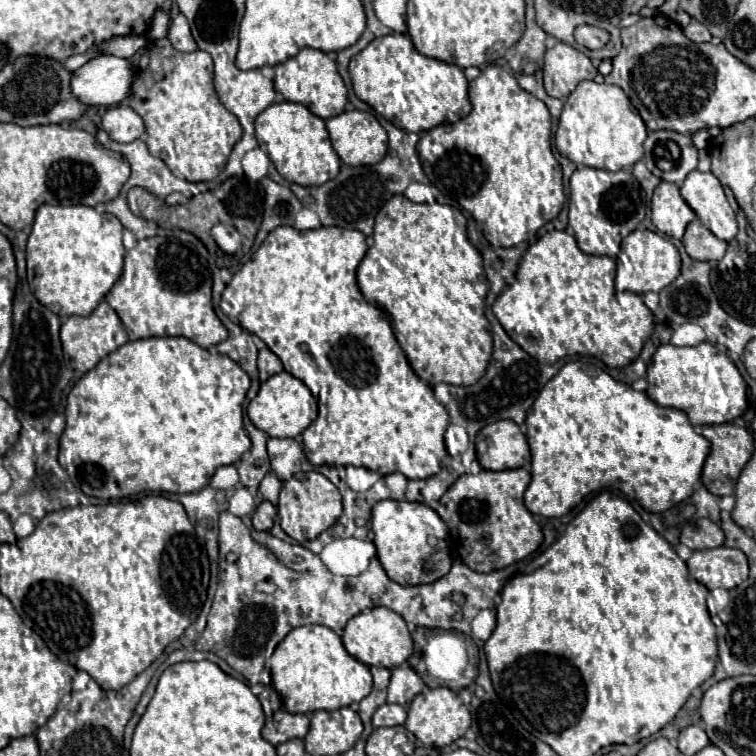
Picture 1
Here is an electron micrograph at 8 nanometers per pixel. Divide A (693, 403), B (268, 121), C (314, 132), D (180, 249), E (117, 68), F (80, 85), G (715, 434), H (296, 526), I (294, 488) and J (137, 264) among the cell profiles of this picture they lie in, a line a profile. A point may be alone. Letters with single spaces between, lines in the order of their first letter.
A
B C
D J
E F
G
H I

